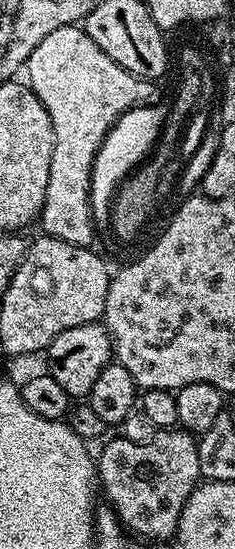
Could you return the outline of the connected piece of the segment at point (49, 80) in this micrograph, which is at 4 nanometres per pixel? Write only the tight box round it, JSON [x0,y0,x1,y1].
[24,24,159,246]

